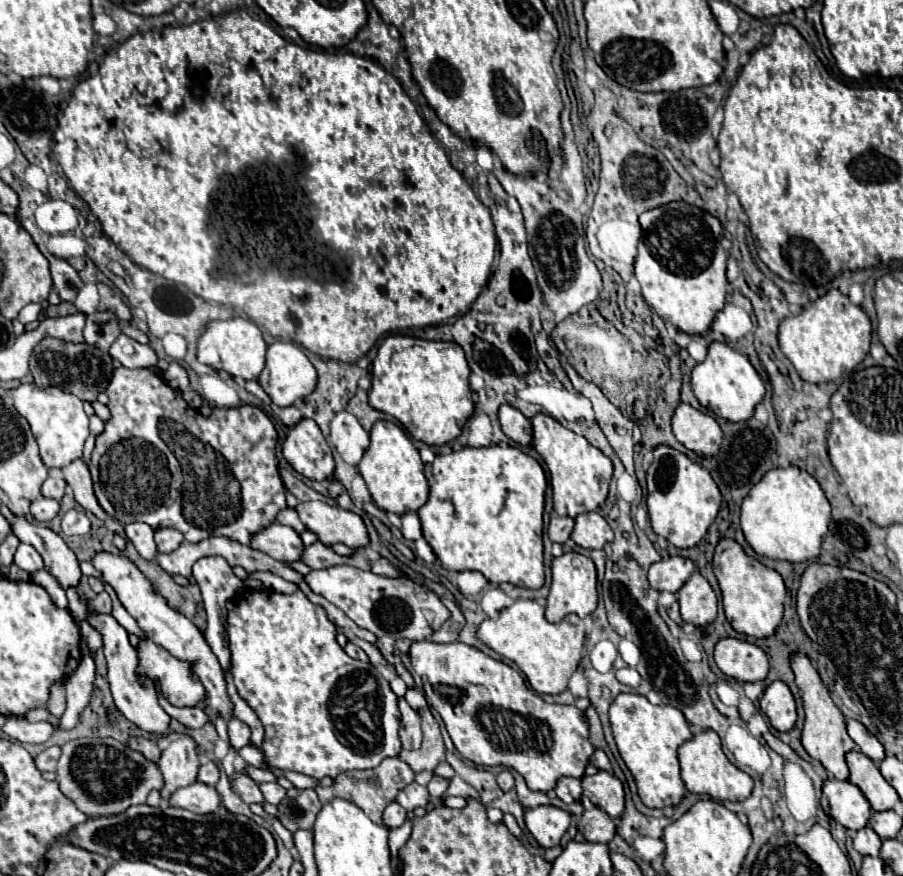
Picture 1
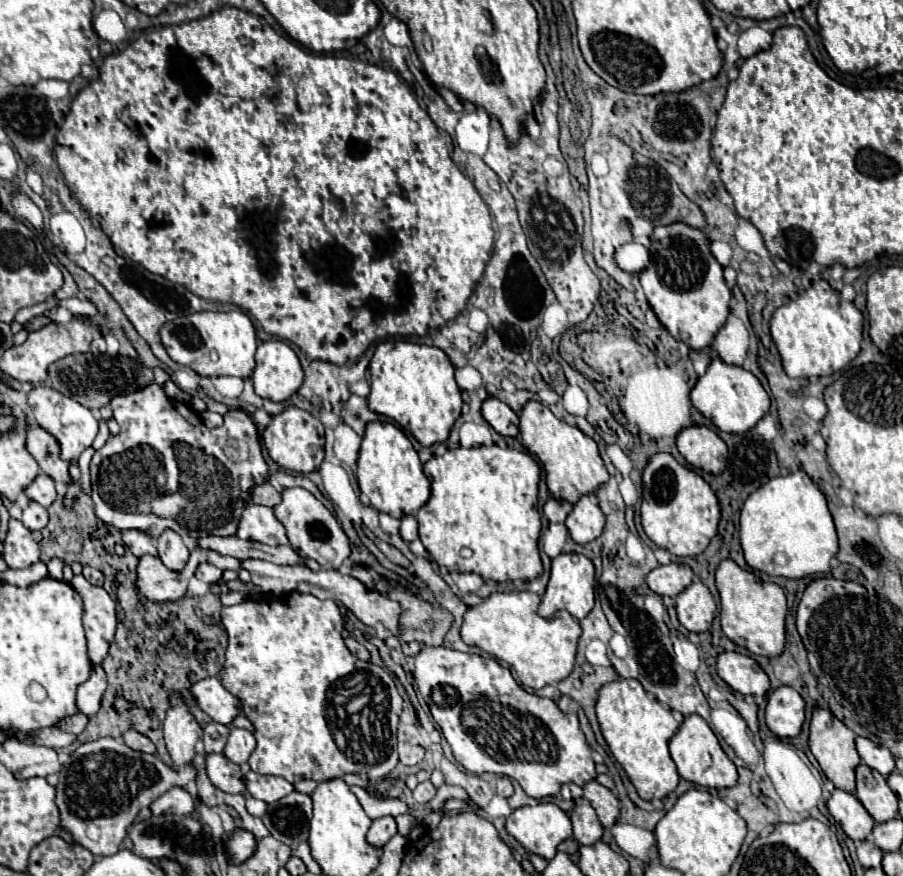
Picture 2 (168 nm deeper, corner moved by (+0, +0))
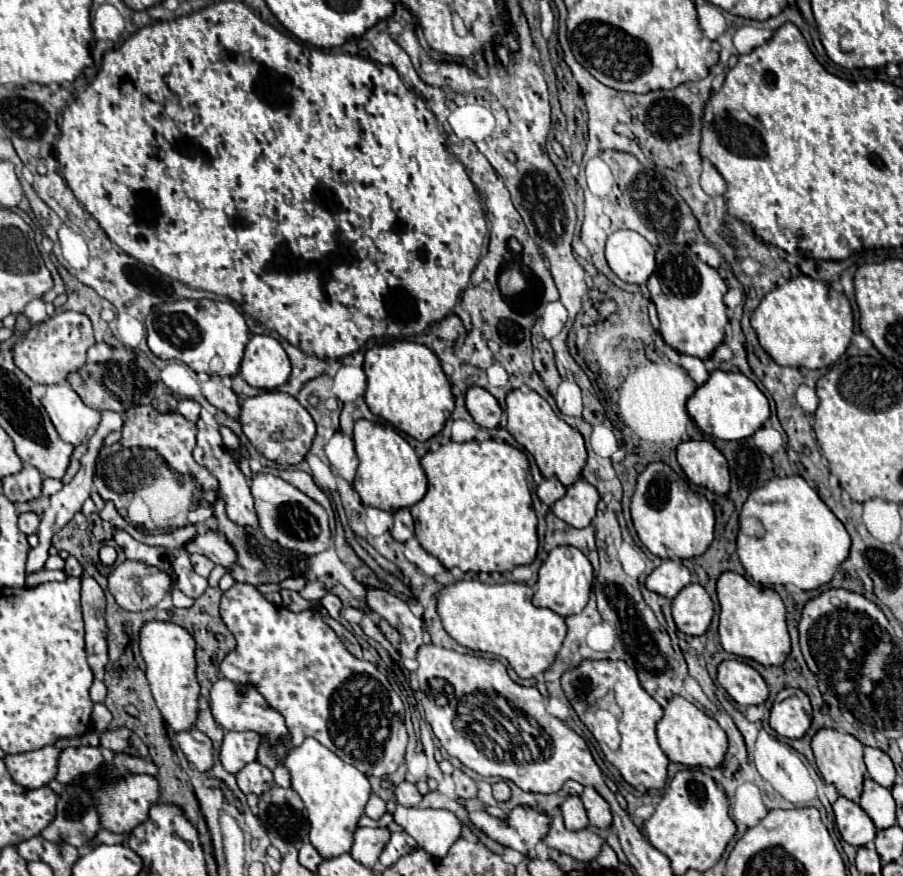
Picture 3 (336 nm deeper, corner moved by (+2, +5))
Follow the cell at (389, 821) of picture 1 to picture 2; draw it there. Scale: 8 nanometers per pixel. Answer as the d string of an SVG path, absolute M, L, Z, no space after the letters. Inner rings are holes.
M382 816L372 822L368 830L368 842L376 846L384 846L396 832L398 832L398 826L396 826L394 816Z

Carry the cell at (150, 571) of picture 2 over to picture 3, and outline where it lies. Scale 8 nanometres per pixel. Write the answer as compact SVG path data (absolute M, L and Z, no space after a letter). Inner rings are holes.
M124 561L108 575L108 591L126 611L148 611L168 595L168 577L136 561Z

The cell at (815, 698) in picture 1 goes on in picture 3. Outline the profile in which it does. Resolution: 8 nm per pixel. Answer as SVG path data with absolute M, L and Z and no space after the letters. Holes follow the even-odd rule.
M820 729L812 739L812 751L814 751L816 765L818 765L824 781L834 785L842 797L858 803L860 795L862 795L864 775L866 775L866 765L862 759L864 745L848 733L840 733L836 729Z

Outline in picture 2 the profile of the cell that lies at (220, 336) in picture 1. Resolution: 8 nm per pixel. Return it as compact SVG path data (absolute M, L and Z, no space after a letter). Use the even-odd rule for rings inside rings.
M198 312L176 318L162 328L162 344L172 360L192 368L202 376L250 378L256 366L256 330L244 312Z

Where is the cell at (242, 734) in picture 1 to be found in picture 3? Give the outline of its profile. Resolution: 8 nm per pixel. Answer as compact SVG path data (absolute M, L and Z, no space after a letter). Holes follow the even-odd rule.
M252 731L224 735L224 743L220 747L220 761L228 773L238 773L244 765L256 761L256 751L260 745L260 735Z

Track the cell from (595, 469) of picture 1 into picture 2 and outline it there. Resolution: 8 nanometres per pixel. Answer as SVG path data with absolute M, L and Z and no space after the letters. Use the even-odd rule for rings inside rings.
M528 402L520 414L520 436L518 440L528 448L528 452L534 452L544 470L546 470L546 484L556 500L564 500L570 504L576 504L582 496L594 494L602 484L610 480L610 474L606 470L606 464L600 456L600 450L596 442L582 434L576 426L566 424L564 420L558 420L546 406L540 402Z

